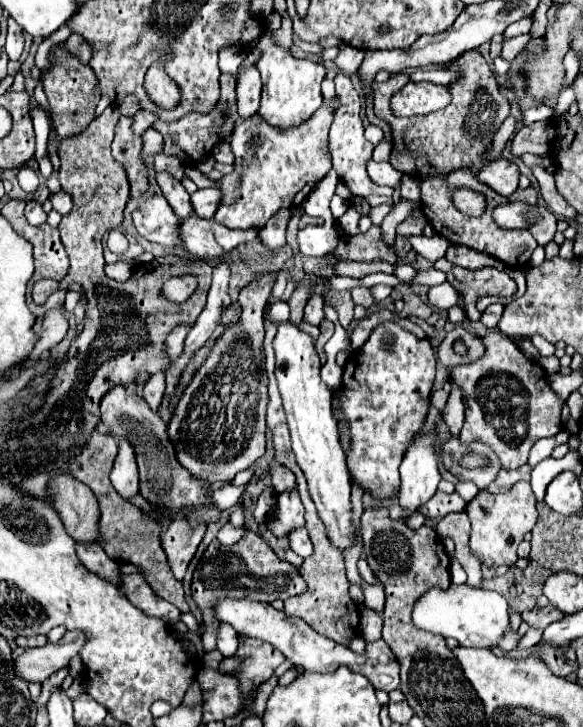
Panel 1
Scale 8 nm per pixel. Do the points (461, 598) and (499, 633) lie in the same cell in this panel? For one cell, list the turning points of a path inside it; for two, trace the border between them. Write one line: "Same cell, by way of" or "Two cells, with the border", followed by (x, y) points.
Same cell, by way of (476, 620)

